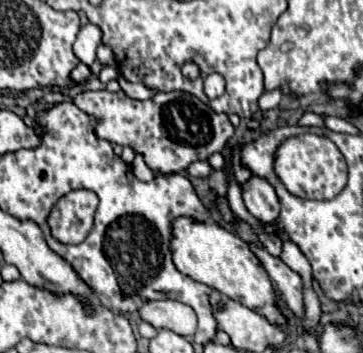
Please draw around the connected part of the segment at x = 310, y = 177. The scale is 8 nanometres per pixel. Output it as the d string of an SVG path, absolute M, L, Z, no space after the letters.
M299 134L279 144L275 152L275 174L293 196L311 200L331 200L347 184L347 164L339 148L325 136Z

